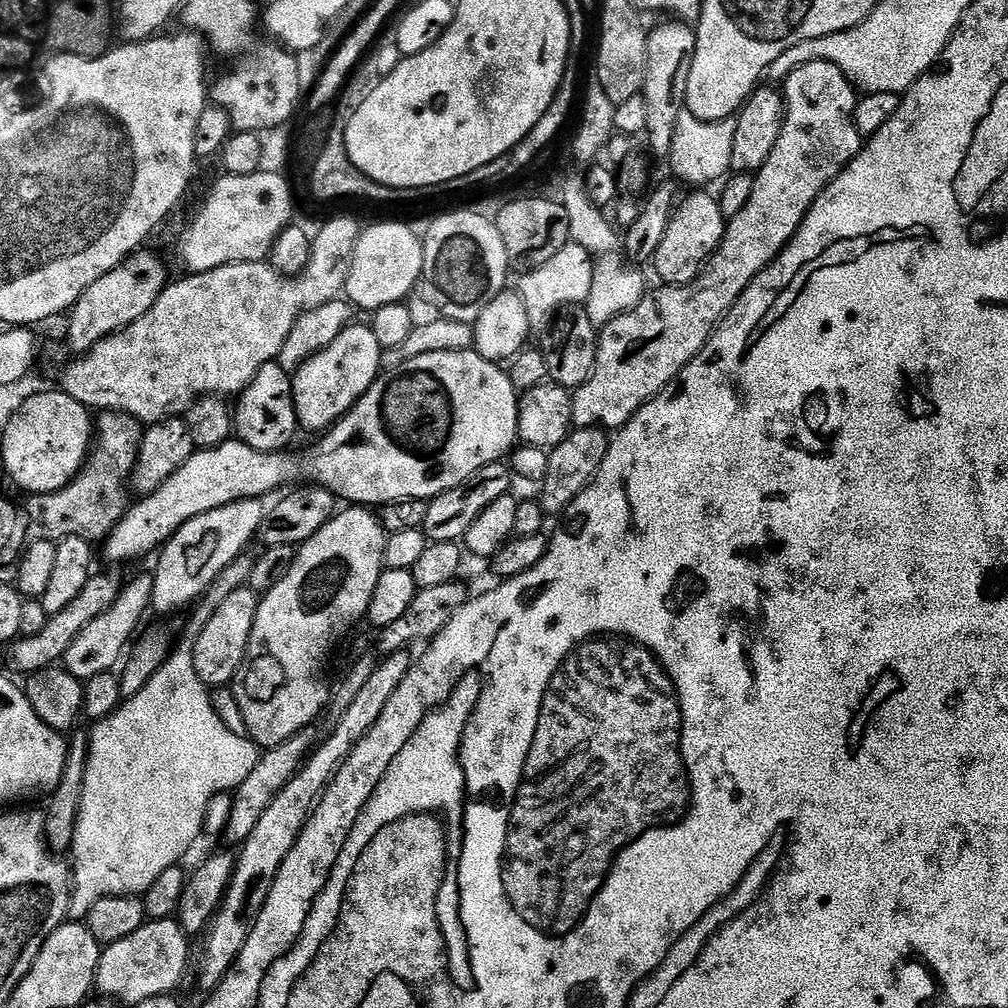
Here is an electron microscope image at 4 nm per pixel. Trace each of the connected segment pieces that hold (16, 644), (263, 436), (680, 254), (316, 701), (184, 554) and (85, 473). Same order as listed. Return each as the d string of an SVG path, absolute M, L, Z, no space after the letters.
M92 575L86 582L86 586L82 586L82 594L78 594L78 598L74 598L74 602L70 602L70 606L66 606L66 610L49 616L46 626L42 626L42 630L38 634L21 635L12 641L7 649L9 662L18 671L24 672L23 674L31 674L43 668L59 665L63 661L66 650L70 650L70 642L74 642L74 638L78 638L80 631L90 622L94 622L94 618L98 618L103 612L110 610L110 606L120 594L121 587L121 581L116 581L112 576Z
M264 364L258 374L239 393L234 404L234 432L244 443L254 446L254 450L278 452L289 447L296 436L298 421L296 416L293 377L280 364Z
M708 190L693 191L696 192L693 196L679 201L666 226L666 234L662 234L662 242L658 242L654 265L656 264L656 272L664 279L661 281L665 285L688 284L696 279L722 242L726 217L720 208L719 199L706 191Z
M348 506L348 509L337 511L328 523L322 526L322 530L318 530L318 534L311 536L307 542L299 545L296 561L290 566L290 570L286 574L286 578L282 578L282 582L278 582L269 592L263 593L260 605L258 606L258 614L254 618L254 630L250 634L250 642L248 643L248 656L244 659L244 667L242 675L235 681L236 688L236 704L240 707L240 716L244 719L247 735L255 740L261 749L267 750L273 748L275 744L286 742L294 734L301 732L302 729L313 725L316 721L316 715L323 713L330 703L330 684L328 688L328 655L336 648L336 643L355 626L359 620L363 621L368 614L370 606L370 598L374 598L374 586L378 586L378 578L384 573L385 561L384 550L387 546L388 536L386 529L382 523L381 517L376 516L375 511L369 510L364 506Z
M256 498L239 500L185 522L159 549L160 561L152 576L151 611L176 612L195 605L220 572L246 552L247 544L255 536L257 539L266 515L266 509L260 504L263 503Z
M105 411L101 416L104 417L95 421L94 443L79 475L62 490L37 493L26 504L28 535L32 540L59 542L66 537L78 536L96 542L96 539L105 539L124 516L132 472L140 457L140 444L144 441L146 428L125 412Z

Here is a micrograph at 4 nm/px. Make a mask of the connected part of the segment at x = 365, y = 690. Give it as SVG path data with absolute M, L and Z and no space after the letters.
M404 650L389 653L377 663L374 674L351 702L350 710L333 725L334 732L328 740L324 742L322 740L309 755L307 762L294 779L274 797L268 809L262 814L262 818L258 818L258 826L254 826L250 838L246 838L244 843L239 845L232 880L228 883L227 892L224 893L224 902L212 917L212 923L203 937L204 957L200 960L200 988L204 994L210 994L220 985L225 974L239 958L241 950L246 946L246 938L256 924L258 914L264 909L264 903L274 886L274 878L286 854L290 854L290 850L295 846L300 831L303 830L324 789L332 783L332 777L352 752L355 744L364 739L365 733L376 724L382 710L385 709L386 702L393 696L394 690L402 683L405 674L411 668L412 658L407 654L408 652Z

